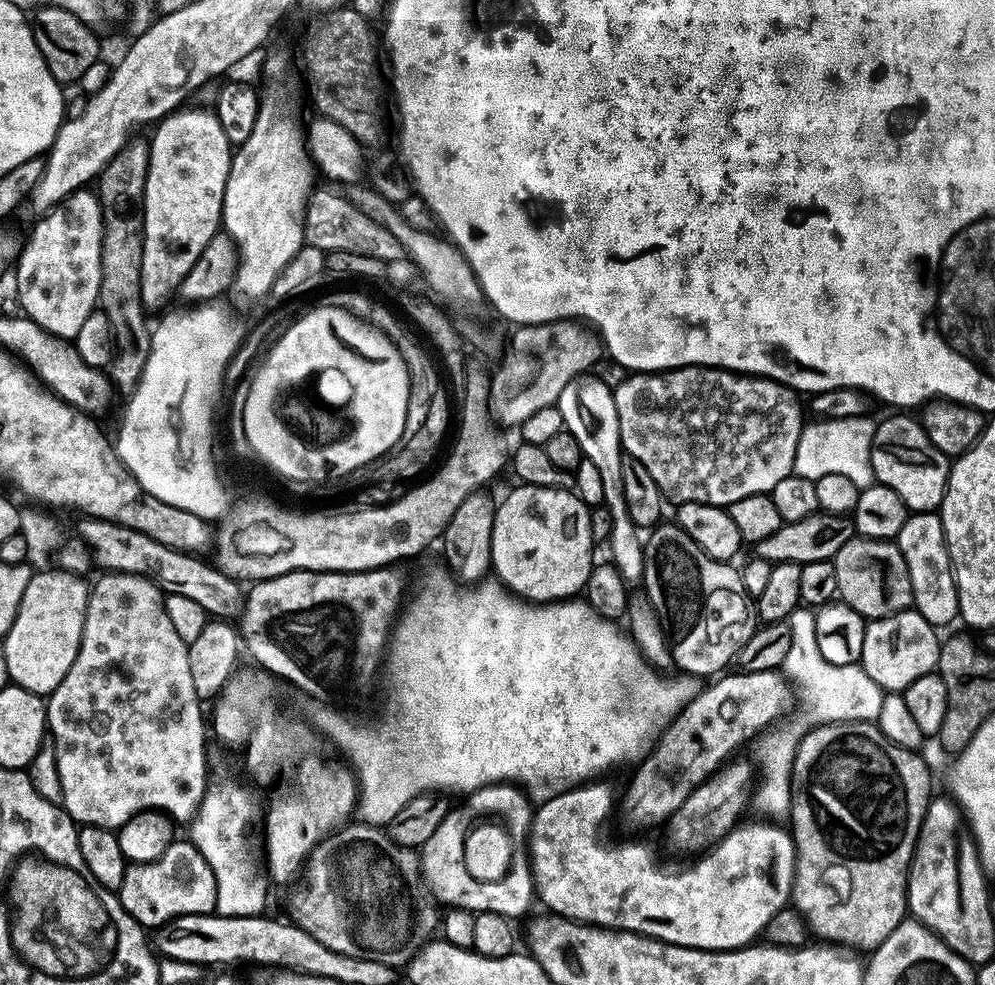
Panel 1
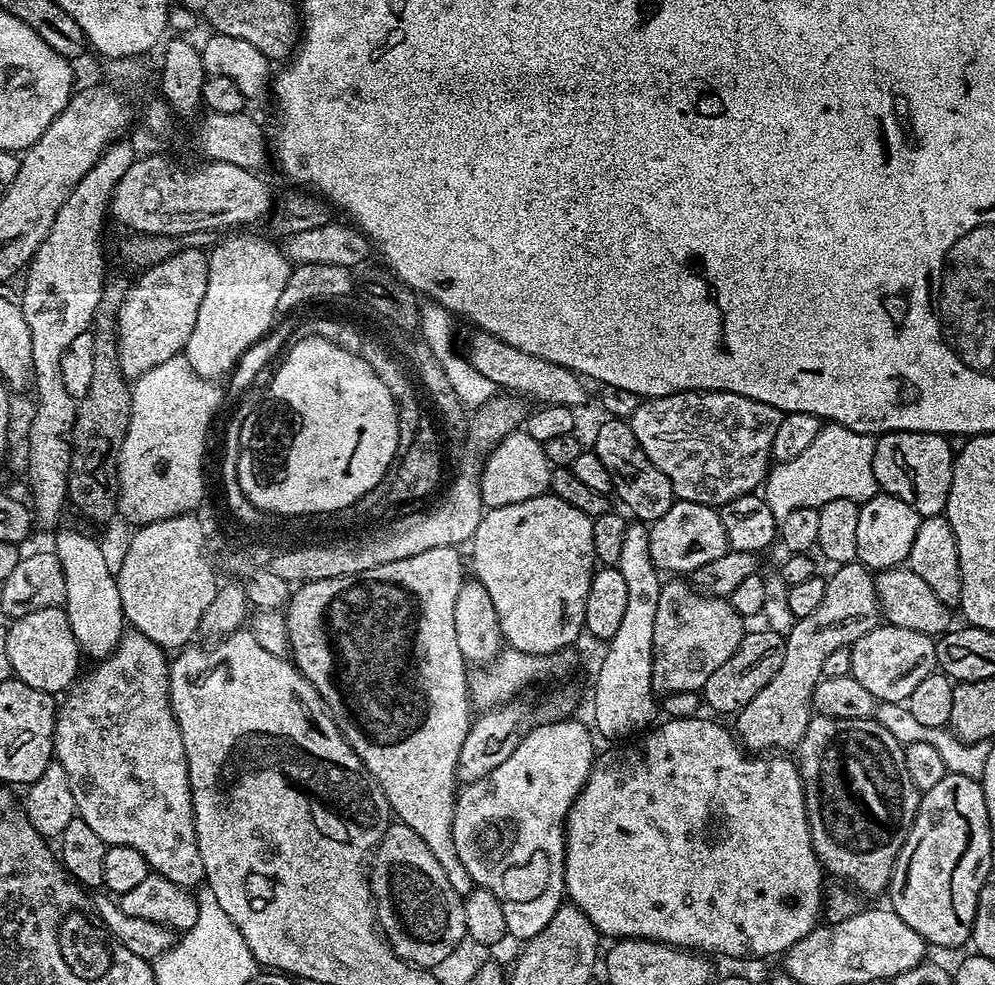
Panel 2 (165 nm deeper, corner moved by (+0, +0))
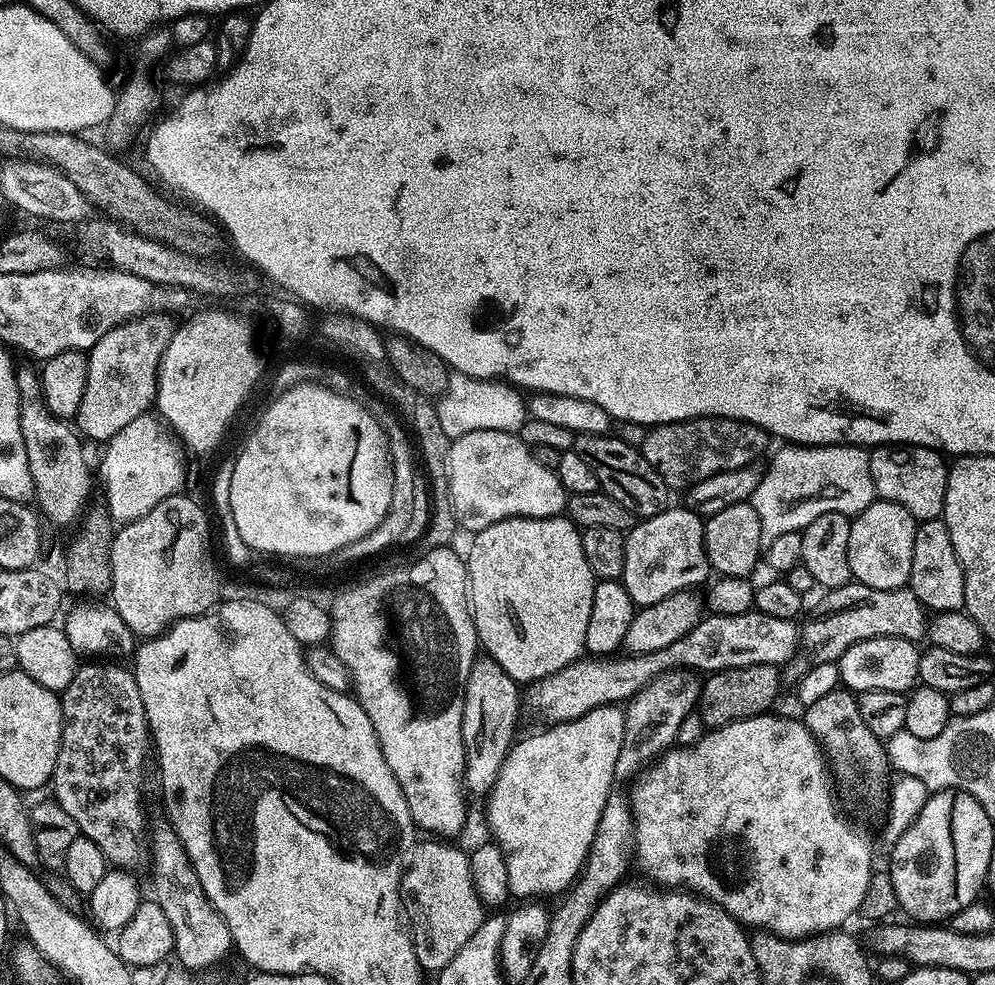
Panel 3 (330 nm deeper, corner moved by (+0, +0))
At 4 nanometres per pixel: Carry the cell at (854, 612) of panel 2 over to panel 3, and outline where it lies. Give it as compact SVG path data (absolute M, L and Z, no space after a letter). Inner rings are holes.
M849 582L843 584L841 588L833 588L831 590L825 591L823 593L824 597L820 600L820 613L817 614L813 620L808 620L798 632L798 648L801 653L809 652L812 655L810 658L812 664L831 664L833 662L839 661L842 654L846 654L846 650L850 650L850 646L854 646L854 642L866 642L866 638L882 638L883 636L901 636L907 640L913 642L920 642L925 639L926 636L926 609L924 605L918 602L918 598L912 593L912 589L905 586L903 588L896 588L895 590L874 590L870 586L865 584L857 584L855 582Z

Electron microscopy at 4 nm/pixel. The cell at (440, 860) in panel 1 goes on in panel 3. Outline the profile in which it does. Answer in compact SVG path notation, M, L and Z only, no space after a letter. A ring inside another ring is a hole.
M595 708L582 714L582 718L574 718L565 724L553 724L543 730L545 732L536 732L525 740L517 739L513 743L491 792L486 796L491 839L505 855L512 896L521 896L519 899L524 902L544 898L540 896L559 897L579 877L584 860L588 857L590 842L594 842L608 795L614 791L616 763L622 750L624 708Z

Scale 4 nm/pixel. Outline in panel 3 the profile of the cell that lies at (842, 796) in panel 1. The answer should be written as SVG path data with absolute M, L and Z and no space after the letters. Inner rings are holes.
M839 687L818 698L818 702L807 705L803 711L802 723L816 737L822 749L839 803L844 803L848 808L865 808L868 812L875 808L883 809L890 787L888 749L877 736L870 734L866 722L862 722L857 697Z

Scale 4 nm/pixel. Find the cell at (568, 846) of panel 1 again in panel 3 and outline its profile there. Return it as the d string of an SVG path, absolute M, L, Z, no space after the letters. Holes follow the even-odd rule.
M772 715L746 718L742 722L730 722L730 726L705 731L698 742L669 748L631 781L630 815L634 825L634 844L637 847L636 852L634 848L634 864L656 883L653 885L663 886L668 890L687 890L703 899L711 900L749 929L771 932L773 936L780 936L784 940L805 940L807 936L819 936L822 932L839 929L847 925L844 923L852 915L855 917L859 913L868 887L872 885L874 865L867 842L840 820L836 813L837 805L830 787L830 773L816 737L808 732L808 728L799 719L787 720L784 716Z

